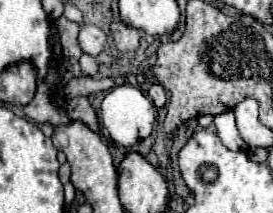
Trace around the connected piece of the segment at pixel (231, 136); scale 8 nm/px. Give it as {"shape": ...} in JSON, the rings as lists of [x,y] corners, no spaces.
{"shape":[[[224,111],[220,115],[214,117],[214,125],[218,131],[218,137],[222,139],[222,143],[232,149],[232,151],[246,151],[248,145],[242,141],[238,129],[236,129],[236,121],[234,121],[234,113],[232,111]]]}

